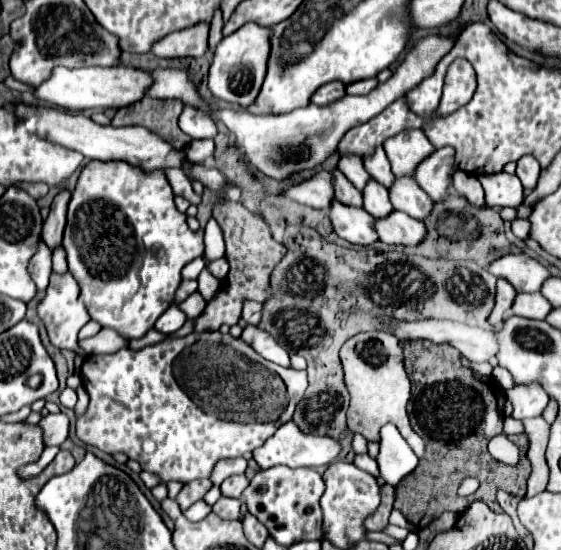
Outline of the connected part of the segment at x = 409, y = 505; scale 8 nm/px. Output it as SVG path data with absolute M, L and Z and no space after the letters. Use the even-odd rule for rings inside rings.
M404 340L402 352L404 352L404 366L406 366L408 378L412 382L412 398L408 404L408 416L410 416L412 428L426 442L426 456L424 456L424 460L418 462L414 472L410 472L406 476L406 480L402 480L394 488L396 490L394 508L400 510L414 528L424 528L432 520L436 520L442 512L446 512L446 510L456 512L456 500L464 500L458 504L470 504L472 500L476 500L474 496L472 498L456 496L456 488L464 476L474 476L480 480L480 488L476 492L504 490L512 496L522 498L526 494L526 480L530 474L530 466L528 464L506 466L498 460L492 460L492 456L488 454L488 448L486 448L490 438L502 434L502 418L504 418L502 410L498 408L498 398L496 398L494 390L490 388L490 384L486 384L484 378L480 380L480 376L474 370L464 368L460 362L460 352L448 344L432 344L432 342L424 342L424 340Z

